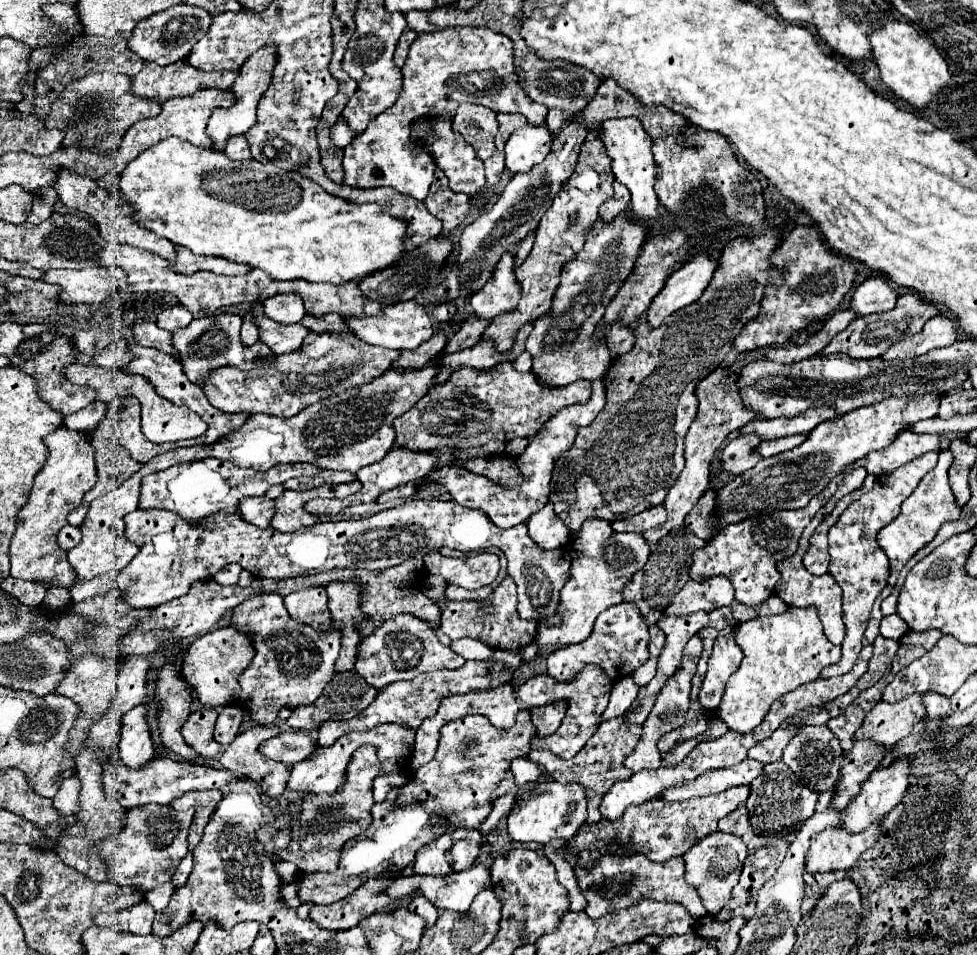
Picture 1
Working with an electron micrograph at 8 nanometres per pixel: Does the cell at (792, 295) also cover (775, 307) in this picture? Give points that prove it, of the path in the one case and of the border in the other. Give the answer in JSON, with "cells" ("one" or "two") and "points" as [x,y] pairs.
{"cells":"one","points":[[783,301]]}

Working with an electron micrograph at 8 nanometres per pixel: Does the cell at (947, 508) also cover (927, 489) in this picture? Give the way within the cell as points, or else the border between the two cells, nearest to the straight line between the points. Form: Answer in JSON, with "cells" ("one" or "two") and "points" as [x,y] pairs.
{"cells":"one","points":[[933,504]]}

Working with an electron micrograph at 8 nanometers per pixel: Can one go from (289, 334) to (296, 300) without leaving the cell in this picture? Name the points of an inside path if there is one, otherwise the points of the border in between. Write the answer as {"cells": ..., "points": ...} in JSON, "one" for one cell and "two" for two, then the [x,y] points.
{"cells":"two","points":[[263,302],[264,311],[270,319],[278,321],[278,323],[283,323],[284,325],[293,325],[296,323],[301,323]]}

